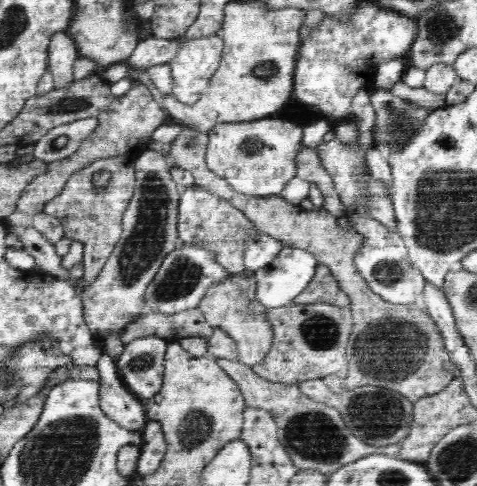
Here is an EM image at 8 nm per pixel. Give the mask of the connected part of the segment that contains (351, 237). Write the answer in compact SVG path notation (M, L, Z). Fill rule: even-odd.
M184 127L182 133L171 143L170 157L174 160L174 165L192 172L195 185L204 188L224 200L231 201L231 205L246 213L248 220L255 224L259 232L272 236L276 240L281 240L285 246L292 246L308 252L320 264L327 265L335 279L339 281L339 287L347 293L351 300L349 307L353 318L353 329L347 346L348 372L345 377L338 374L330 374L323 377L323 381L331 392L344 393L351 392L354 388L361 386L378 386L402 394L415 403L420 398L436 395L445 390L452 382L453 374L444 370L445 362L442 359L442 339L440 331L436 331L436 324L426 313L420 302L408 304L392 304L378 296L368 286L364 277L354 266L354 256L356 252L364 246L363 236L354 231L341 230L338 225L339 217L330 214L326 209L304 209L300 205L294 205L280 195L270 196L248 196L234 191L225 179L210 171L206 164L206 150L209 142L209 135L202 134L189 127Z

